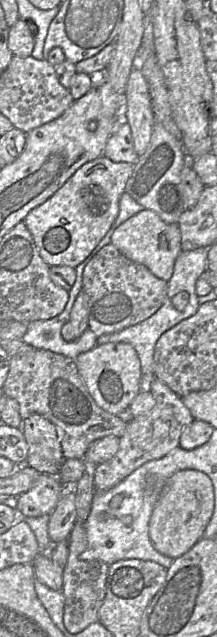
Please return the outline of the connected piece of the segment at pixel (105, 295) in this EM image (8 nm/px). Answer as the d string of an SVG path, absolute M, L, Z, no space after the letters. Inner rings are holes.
M110 242L86 265L81 291L88 297L88 328L100 337L136 325L153 315L166 298L168 282L156 277L144 265L128 259Z

